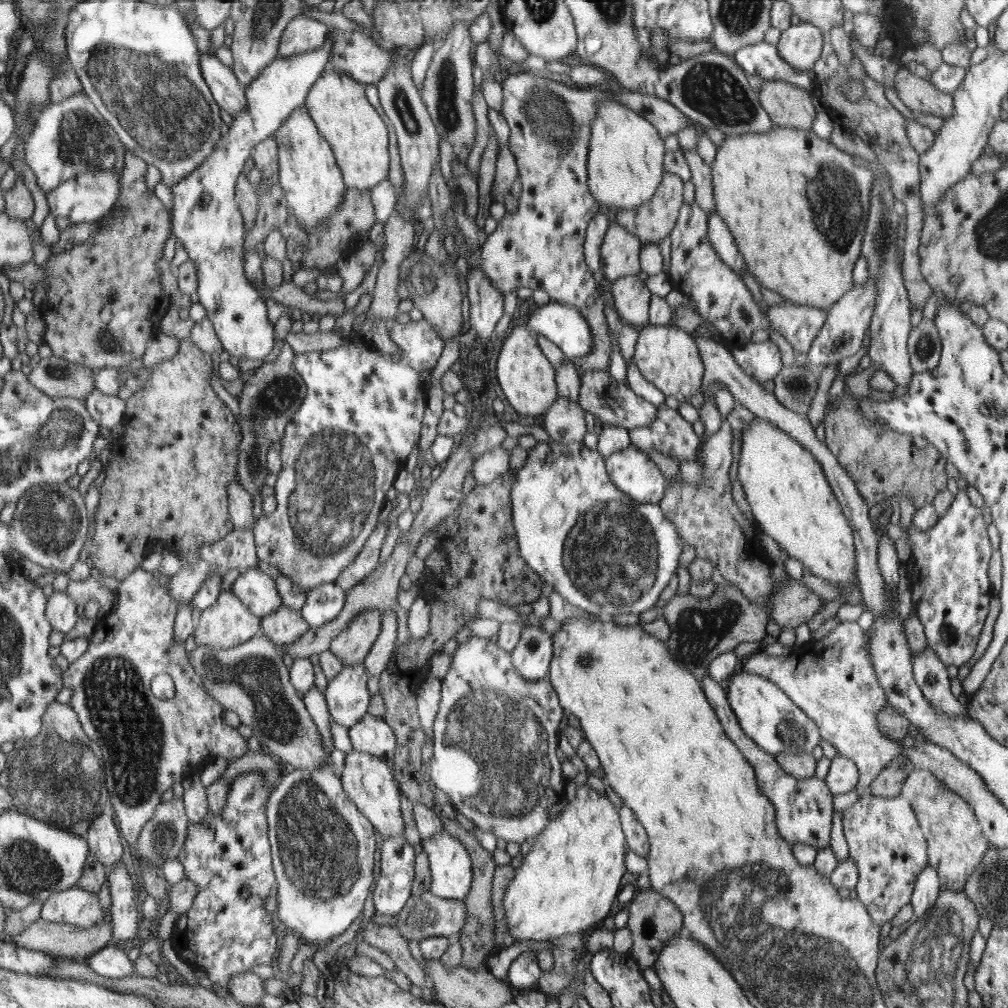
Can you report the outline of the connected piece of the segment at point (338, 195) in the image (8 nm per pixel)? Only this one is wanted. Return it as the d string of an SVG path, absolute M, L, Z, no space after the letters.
M305 106L295 108L274 137L278 146L279 185L286 193L291 212L304 223L304 231L310 233L316 225L324 225L343 204L347 188L346 182L342 182L343 171L336 166L331 144L321 136Z

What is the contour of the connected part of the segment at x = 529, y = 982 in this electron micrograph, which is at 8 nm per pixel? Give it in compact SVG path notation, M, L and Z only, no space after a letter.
M537 951L524 952L514 959L505 981L511 988L516 988L520 992L536 988L542 970L538 967Z

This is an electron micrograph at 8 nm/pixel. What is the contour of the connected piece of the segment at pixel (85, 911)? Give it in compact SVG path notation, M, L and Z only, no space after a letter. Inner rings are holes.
M80 887L51 895L43 902L41 919L88 928L104 919L98 895Z

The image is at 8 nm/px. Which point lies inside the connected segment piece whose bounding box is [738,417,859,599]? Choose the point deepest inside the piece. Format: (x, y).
(791, 500)

